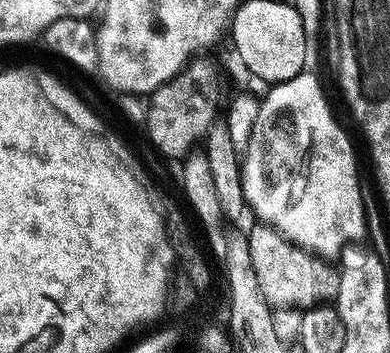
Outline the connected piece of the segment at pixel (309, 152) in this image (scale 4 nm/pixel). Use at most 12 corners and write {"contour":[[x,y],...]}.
{"contour":[[305,69],[243,148],[264,226],[333,261],[366,238],[353,143]]}

